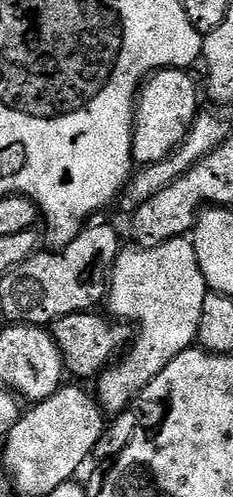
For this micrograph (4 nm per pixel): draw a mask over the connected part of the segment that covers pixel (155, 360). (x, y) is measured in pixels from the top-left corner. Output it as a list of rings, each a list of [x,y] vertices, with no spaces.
[[[187,236],[175,237],[149,249],[131,248],[125,248],[116,257],[112,276],[108,279],[106,306],[108,305],[109,311],[107,312],[121,322],[131,323],[135,329],[134,340],[127,352],[109,365],[94,381],[96,384],[94,396],[101,410],[108,415],[123,414],[137,395],[148,386],[150,379],[154,379],[154,375],[158,375],[158,371],[166,367],[166,363],[170,363],[175,357],[182,355],[182,351],[191,349],[197,344],[202,323],[202,303],[206,303],[210,292],[202,275],[202,267],[198,267],[198,255]]]

